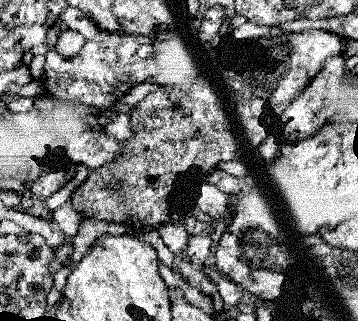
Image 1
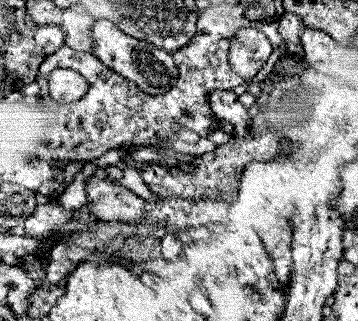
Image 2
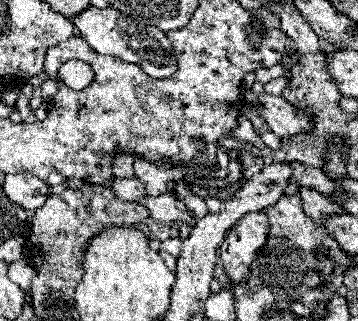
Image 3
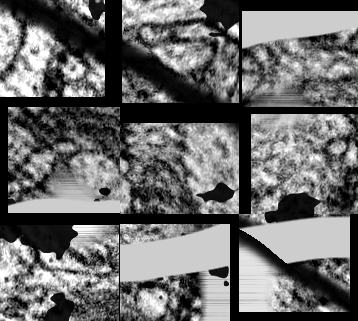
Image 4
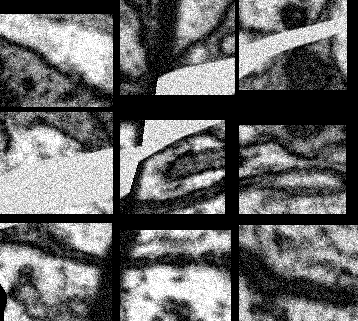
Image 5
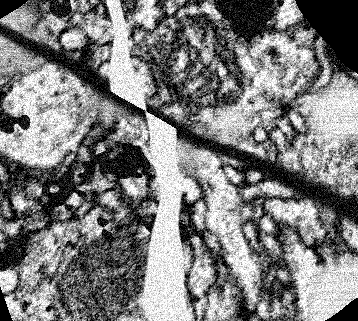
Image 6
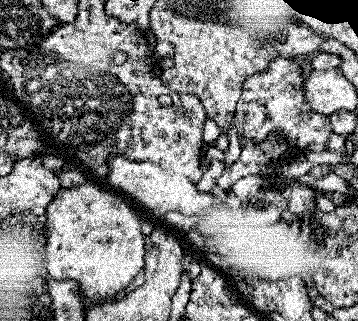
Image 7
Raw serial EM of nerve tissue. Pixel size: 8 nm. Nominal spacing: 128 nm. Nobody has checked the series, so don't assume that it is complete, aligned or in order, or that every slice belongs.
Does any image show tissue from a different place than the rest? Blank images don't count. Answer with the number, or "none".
5

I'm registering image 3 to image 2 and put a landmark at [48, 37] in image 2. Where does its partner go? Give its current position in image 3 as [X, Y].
[57, 32]

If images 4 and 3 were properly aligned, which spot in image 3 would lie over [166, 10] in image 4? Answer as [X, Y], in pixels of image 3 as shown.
[320, 182]

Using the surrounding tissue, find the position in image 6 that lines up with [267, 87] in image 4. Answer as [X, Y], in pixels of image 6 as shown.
[262, 211]

